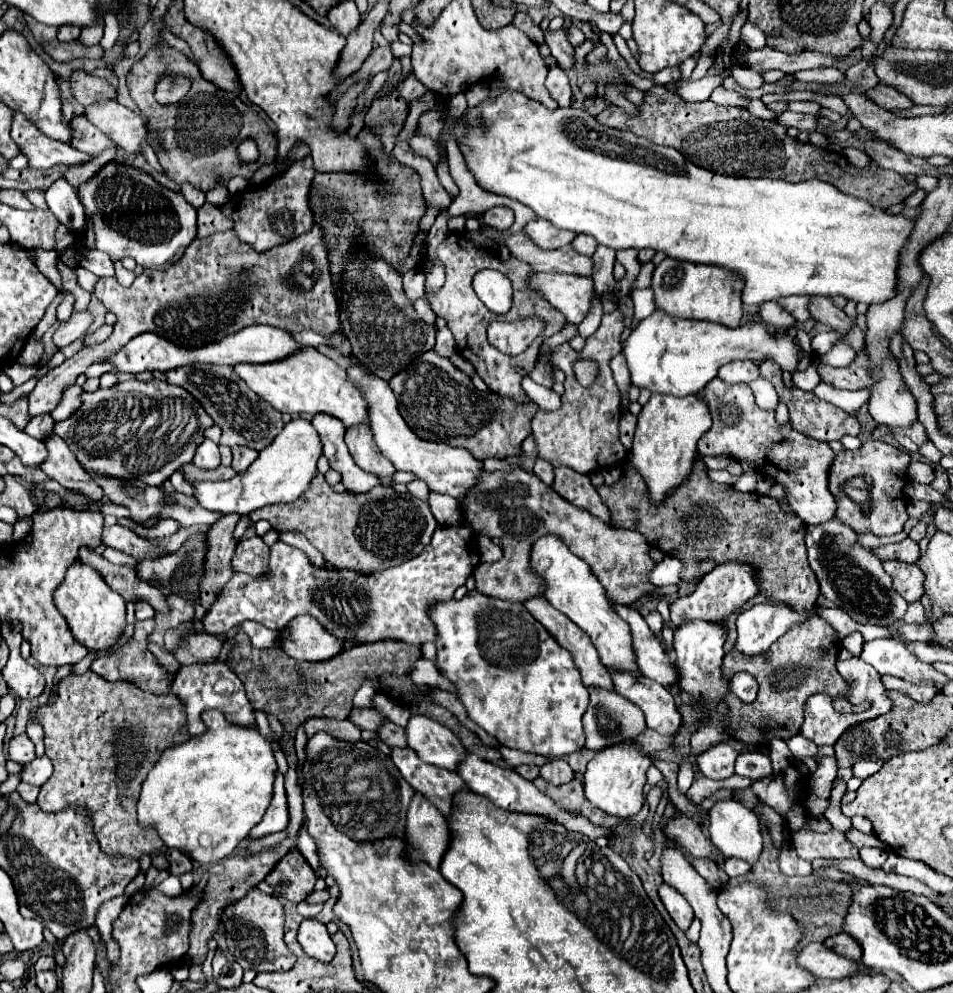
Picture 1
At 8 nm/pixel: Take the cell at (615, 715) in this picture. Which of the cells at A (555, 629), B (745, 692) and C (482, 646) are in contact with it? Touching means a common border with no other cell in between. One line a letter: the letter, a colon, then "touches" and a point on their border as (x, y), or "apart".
A: touches (600, 687)
B: apart
C: touches (582, 717)

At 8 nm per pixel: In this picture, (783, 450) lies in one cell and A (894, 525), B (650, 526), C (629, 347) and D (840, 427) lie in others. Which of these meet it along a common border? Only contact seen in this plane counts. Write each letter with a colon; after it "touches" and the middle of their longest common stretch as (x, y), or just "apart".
A: touches (828, 486)
B: touches (801, 519)
C: touches (706, 384)
D: touches (806, 436)

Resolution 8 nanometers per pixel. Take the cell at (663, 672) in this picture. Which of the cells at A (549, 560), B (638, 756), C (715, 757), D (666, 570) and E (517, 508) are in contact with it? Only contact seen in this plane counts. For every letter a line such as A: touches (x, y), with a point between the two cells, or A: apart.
A: touches (630, 635)
B: apart
C: apart
D: apart
E: touches (623, 604)

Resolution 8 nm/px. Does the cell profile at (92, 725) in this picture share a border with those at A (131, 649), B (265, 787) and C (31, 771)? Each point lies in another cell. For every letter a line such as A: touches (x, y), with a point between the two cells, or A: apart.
A: touches (128, 682)
B: touches (141, 788)
C: touches (52, 766)

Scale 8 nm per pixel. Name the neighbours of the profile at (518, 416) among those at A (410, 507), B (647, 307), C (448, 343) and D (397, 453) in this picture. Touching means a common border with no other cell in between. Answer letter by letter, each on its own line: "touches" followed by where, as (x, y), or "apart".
A: apart
B: apart
C: touches (440, 354)
D: touches (425, 438)

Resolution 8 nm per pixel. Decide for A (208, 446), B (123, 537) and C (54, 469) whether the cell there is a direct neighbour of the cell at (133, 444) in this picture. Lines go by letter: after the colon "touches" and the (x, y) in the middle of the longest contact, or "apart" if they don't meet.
A: touches (196, 449)
B: apart
C: touches (72, 451)

